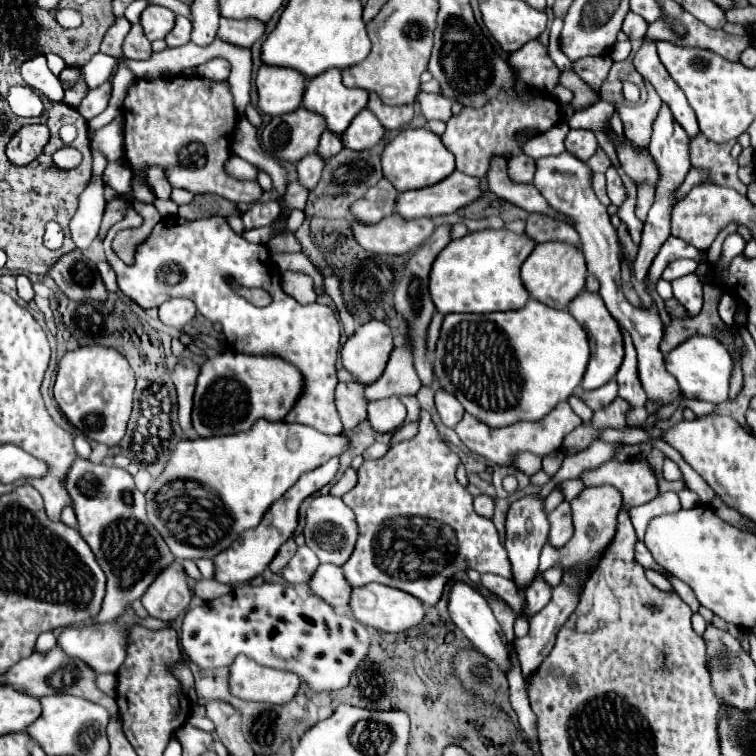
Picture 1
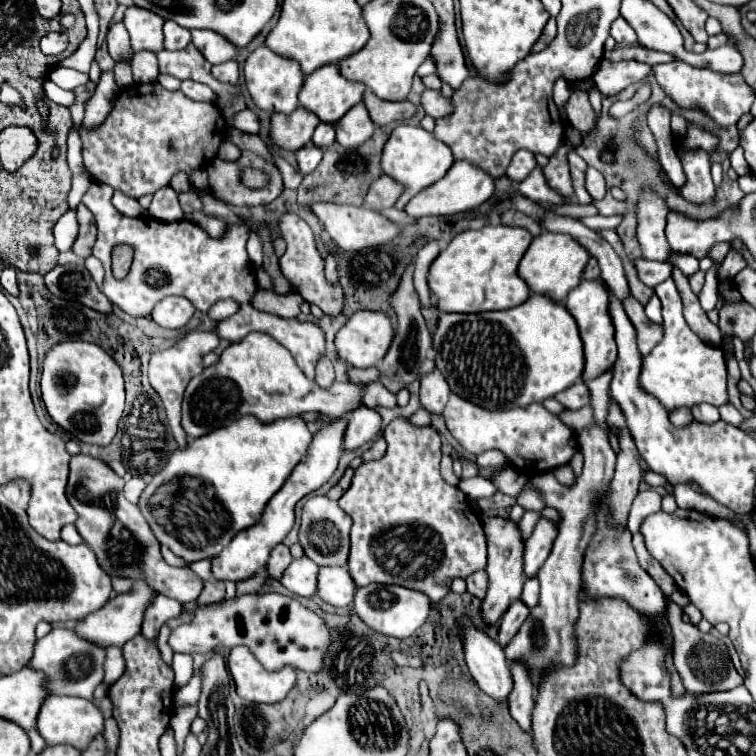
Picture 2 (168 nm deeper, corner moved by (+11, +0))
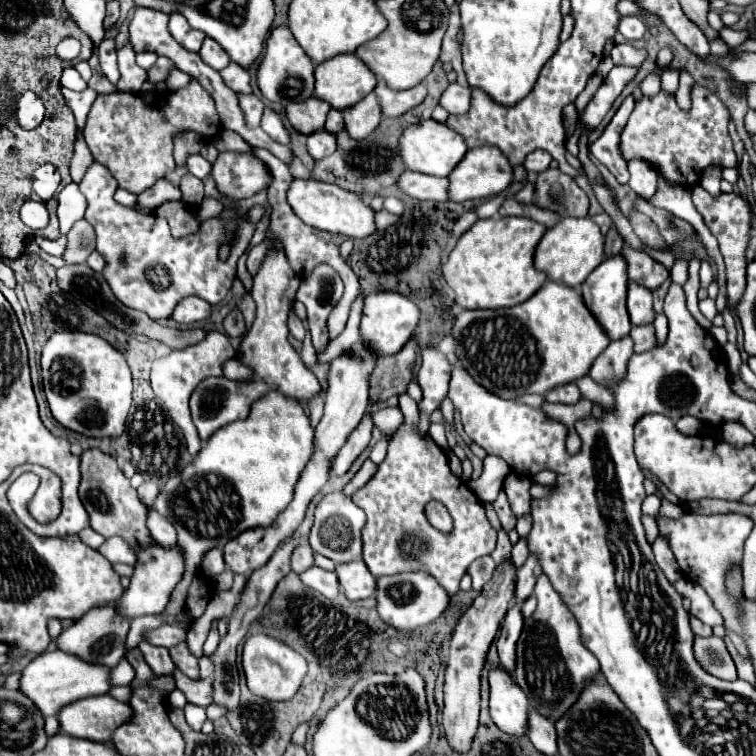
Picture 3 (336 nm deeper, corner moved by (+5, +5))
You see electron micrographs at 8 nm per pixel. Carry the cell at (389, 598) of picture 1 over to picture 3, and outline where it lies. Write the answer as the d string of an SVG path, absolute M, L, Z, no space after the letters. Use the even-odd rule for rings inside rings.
M407 572L395 576L377 578L377 612L381 620L397 630L417 630L435 622L449 604L449 594L439 586L439 582L425 572Z

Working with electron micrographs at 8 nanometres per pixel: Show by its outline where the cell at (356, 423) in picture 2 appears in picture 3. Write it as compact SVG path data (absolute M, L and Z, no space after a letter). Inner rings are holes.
M365 414L361 424L351 432L349 440L345 442L345 446L339 450L337 458L333 460L331 474L345 474L349 470L353 460L369 446L371 430L373 430L373 418L371 418L371 414Z

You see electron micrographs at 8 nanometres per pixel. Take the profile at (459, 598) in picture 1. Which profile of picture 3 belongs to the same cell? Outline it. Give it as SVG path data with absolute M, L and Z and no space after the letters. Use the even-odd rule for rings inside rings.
M501 666L489 670L489 686L491 686L489 708L493 722L507 734L517 736L525 734L529 698L523 694L521 686Z

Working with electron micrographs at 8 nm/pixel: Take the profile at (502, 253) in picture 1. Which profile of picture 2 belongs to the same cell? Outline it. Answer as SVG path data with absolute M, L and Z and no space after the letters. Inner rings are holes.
M485 225L479 231L463 231L453 237L429 269L429 287L439 297L439 309L447 313L481 313L525 303L531 291L517 275L517 265L531 239L533 235L527 229L507 225Z

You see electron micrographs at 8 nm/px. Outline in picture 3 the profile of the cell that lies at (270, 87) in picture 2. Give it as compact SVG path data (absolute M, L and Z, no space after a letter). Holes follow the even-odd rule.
M279 26L269 34L265 42L265 50L257 68L257 86L261 94L271 102L279 102L283 106L287 106L289 102L303 102L313 96L313 88L315 88L313 70L315 66L311 58L307 58L307 54L301 50L291 30L287 26Z

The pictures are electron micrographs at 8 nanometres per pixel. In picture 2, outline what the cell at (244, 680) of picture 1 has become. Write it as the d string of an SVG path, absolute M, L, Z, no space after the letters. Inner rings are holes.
M233 647L227 665L235 679L237 695L253 703L279 703L295 687L293 667L265 671L247 647Z

